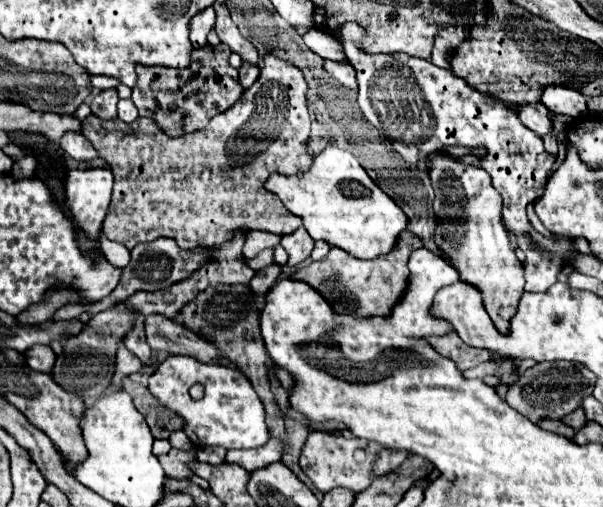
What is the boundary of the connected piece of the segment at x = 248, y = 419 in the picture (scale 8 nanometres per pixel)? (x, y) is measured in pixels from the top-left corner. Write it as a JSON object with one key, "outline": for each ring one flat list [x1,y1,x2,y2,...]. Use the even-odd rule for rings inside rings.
{"outline":[[167,356,149,377,148,389,162,405,184,419,183,431,197,448,223,446,227,450,247,450,259,448,259,436,269,436,263,402,243,372,221,364,203,364,189,356],[193,384,205,386,201,400,189,396]]}

